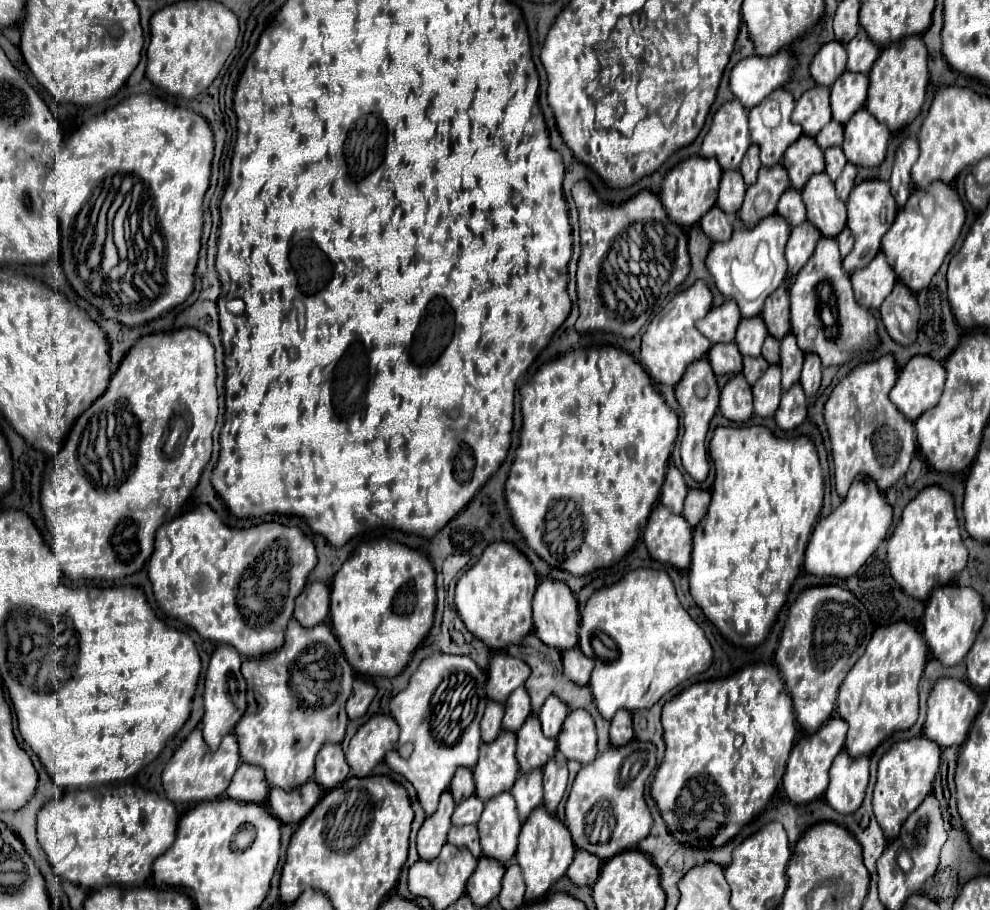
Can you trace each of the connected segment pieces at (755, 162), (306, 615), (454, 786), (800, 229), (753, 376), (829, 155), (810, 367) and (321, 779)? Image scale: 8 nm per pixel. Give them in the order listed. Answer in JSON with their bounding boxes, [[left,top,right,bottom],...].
[[740,144,762,186],[294,582,330,628],[450,768,474,804],[786,222,820,278],[742,356,768,386],[824,146,846,182],[800,354,822,398],[316,744,350,790]]

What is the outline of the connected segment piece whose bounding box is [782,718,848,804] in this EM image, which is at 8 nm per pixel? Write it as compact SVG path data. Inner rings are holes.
M832 718L824 728L820 728L816 734L802 738L788 760L786 774L784 774L784 792L790 802L794 804L808 804L808 800L818 800L824 794L824 788L828 788L828 770L832 766L832 760L838 756L838 752L844 750L848 724L842 718Z

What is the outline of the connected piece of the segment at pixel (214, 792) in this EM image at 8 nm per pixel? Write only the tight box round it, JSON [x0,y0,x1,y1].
[162,726,240,804]

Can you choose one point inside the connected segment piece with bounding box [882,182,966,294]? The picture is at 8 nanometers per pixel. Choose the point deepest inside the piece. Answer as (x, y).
(916, 247)

